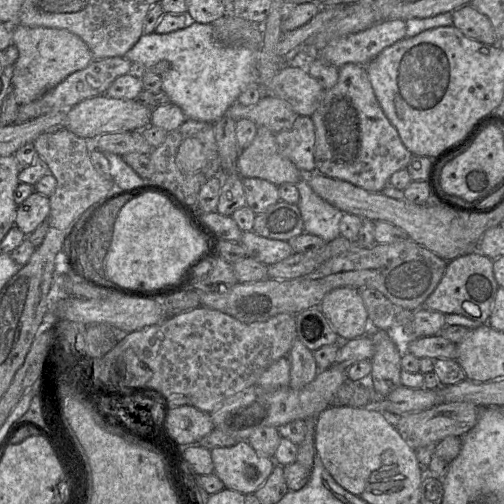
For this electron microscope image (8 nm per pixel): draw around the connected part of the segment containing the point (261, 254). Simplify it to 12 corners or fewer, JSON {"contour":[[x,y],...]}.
{"contour":[[243,231],[246,255],[266,265],[293,254],[288,241]]}

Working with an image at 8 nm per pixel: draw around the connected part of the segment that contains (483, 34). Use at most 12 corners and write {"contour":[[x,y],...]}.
{"contour":[[467,4],[452,12],[466,37],[497,44],[487,16]]}

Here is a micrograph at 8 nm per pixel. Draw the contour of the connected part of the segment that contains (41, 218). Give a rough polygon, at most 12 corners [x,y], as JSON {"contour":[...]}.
{"contour":[[35,191],[17,207],[28,236],[48,220],[49,197]]}

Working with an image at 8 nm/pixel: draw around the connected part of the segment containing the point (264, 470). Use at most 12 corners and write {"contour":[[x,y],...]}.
{"contour":[[248,441],[211,450],[225,488],[253,494],[272,473],[273,458]]}

